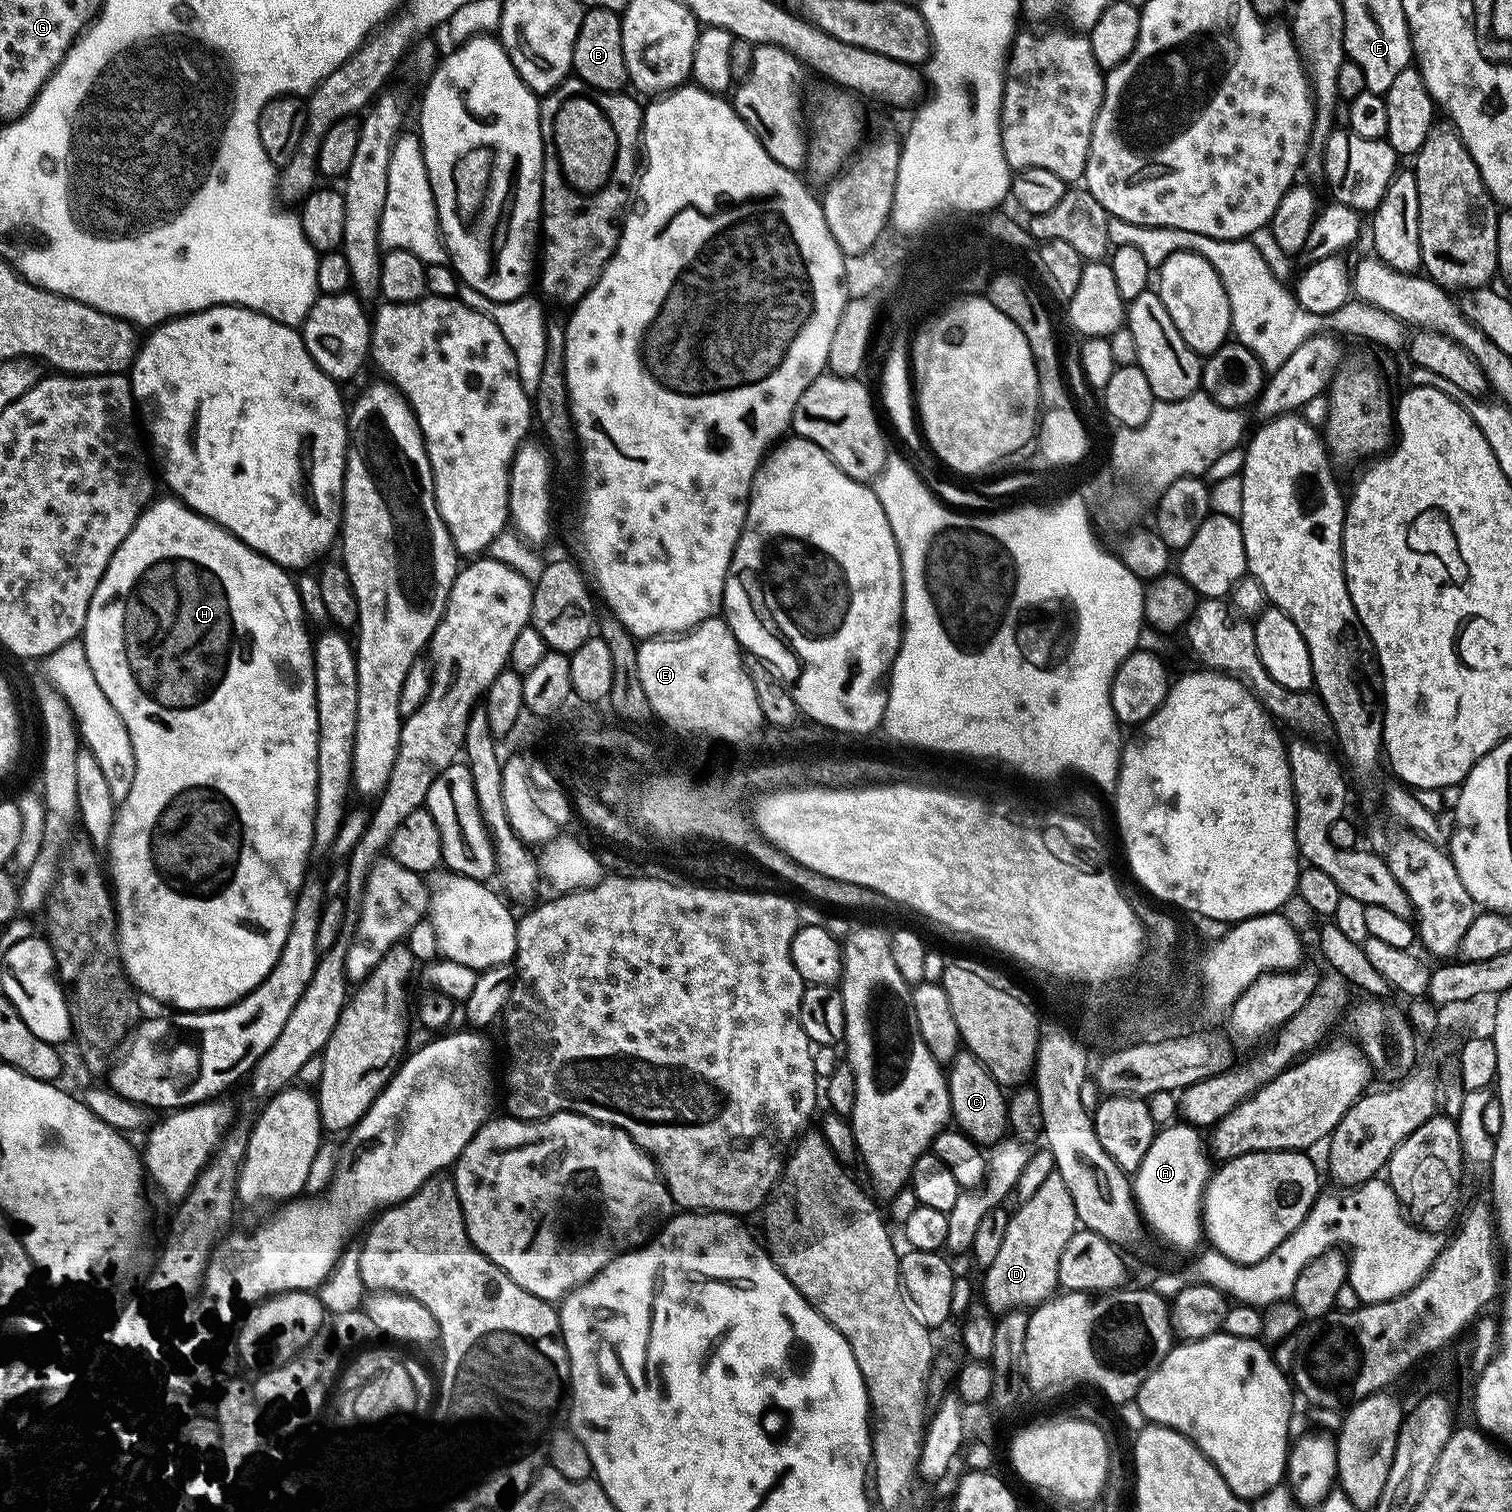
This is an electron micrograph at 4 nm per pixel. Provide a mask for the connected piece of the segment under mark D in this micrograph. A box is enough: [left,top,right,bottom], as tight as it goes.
[983,1171,1078,1314]

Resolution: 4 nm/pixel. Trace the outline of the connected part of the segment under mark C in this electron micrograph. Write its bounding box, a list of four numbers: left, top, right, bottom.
[946,1050,1009,1146]

